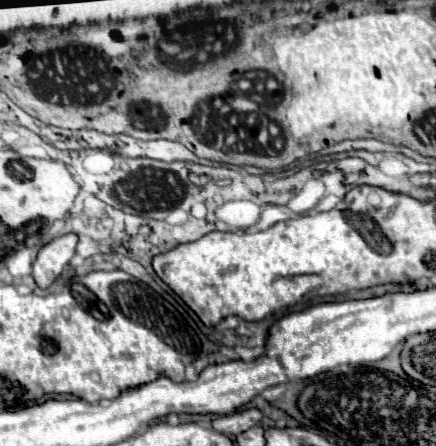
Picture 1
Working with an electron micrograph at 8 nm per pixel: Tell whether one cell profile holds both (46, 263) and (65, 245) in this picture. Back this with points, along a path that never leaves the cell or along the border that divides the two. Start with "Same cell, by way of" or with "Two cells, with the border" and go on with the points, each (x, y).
Same cell, by way of (50, 249)

